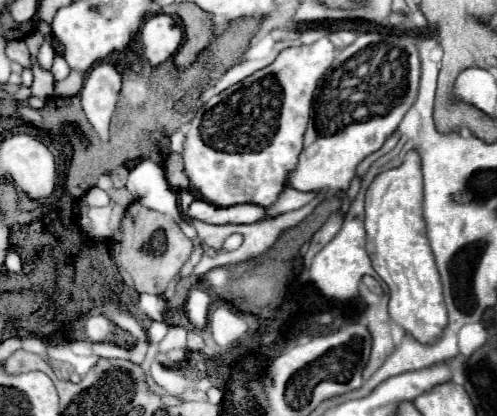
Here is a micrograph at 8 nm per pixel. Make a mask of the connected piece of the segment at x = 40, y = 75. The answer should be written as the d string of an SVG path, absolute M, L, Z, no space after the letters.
M34 62L34 66L32 66L32 72L34 72L34 82L32 82L32 86L30 86L32 96L44 98L44 100L48 100L50 96L54 96L54 82L56 82L56 80L54 80L52 72L42 70L36 62Z

